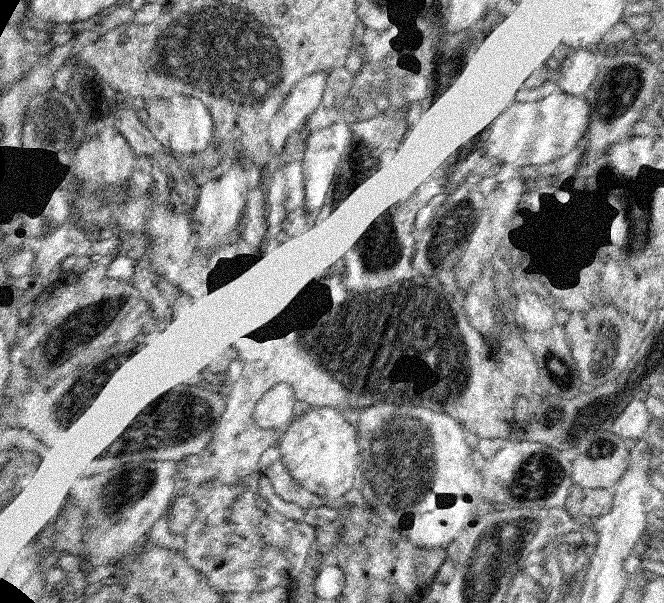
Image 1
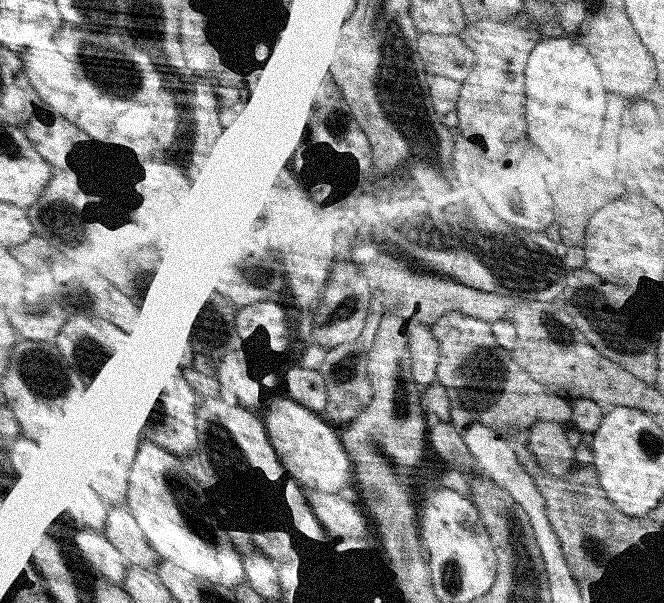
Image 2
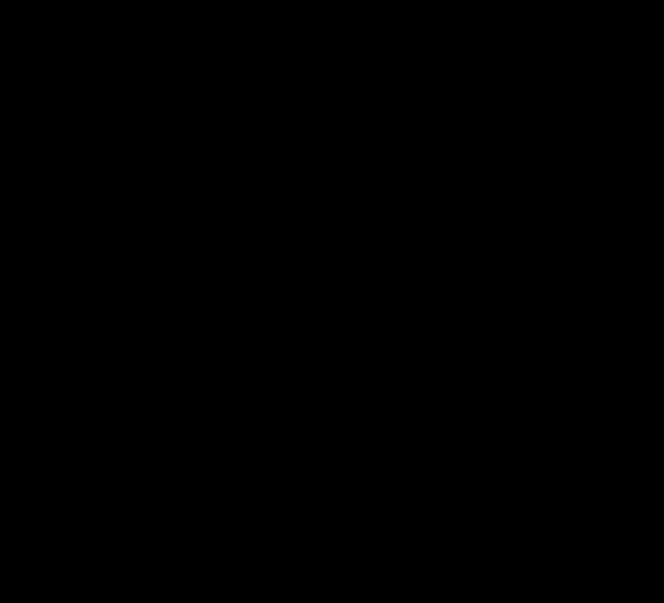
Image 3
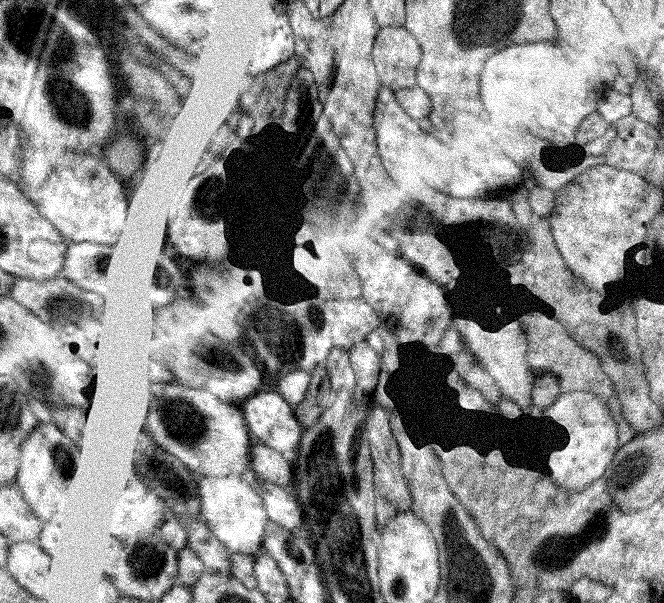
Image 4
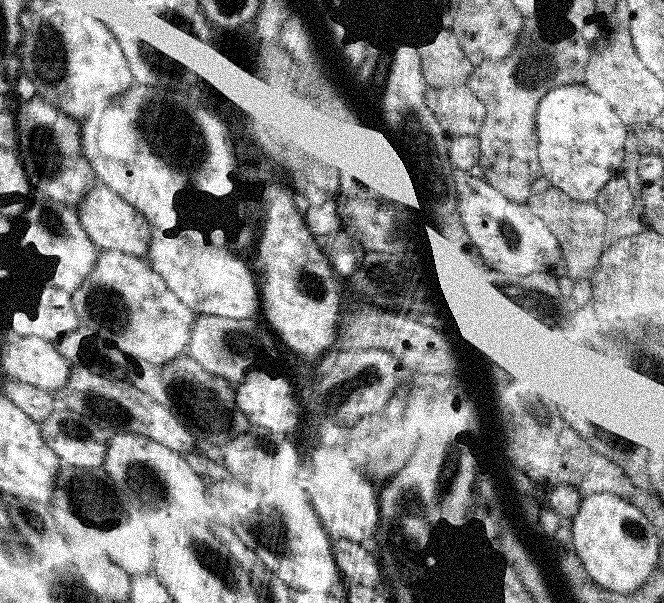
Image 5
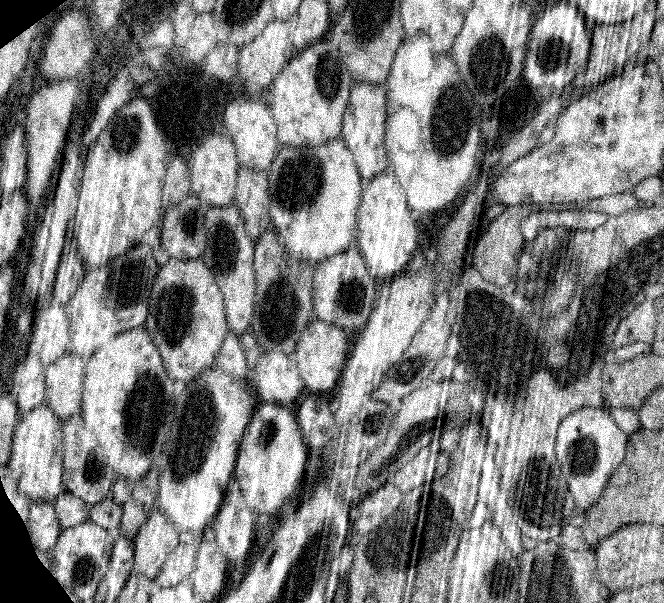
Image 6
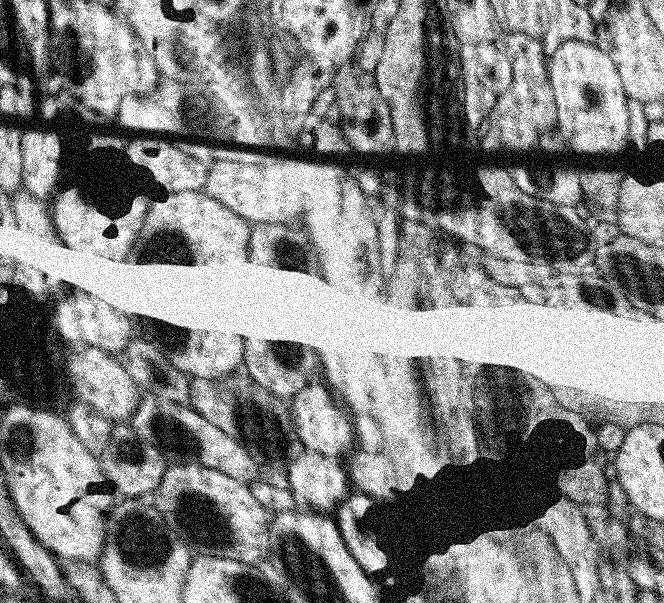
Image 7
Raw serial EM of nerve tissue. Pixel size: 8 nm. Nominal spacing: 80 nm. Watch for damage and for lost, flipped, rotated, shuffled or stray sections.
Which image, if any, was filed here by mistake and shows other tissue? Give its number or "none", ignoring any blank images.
1

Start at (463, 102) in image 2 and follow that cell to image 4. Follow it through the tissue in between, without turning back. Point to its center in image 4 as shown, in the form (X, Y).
(478, 8)

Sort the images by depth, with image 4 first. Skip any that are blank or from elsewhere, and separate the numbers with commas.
4, 5, 2, 7, 6

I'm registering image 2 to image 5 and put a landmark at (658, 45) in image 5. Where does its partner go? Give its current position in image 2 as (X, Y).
(646, 9)

